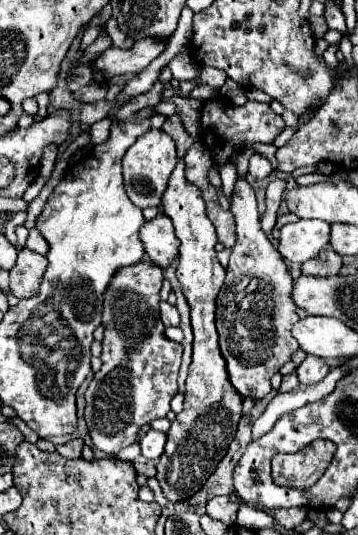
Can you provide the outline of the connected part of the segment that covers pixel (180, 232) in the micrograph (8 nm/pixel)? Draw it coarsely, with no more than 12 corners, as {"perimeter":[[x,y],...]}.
{"perimeter":[[180,159],[162,195],[194,353],[156,479],[170,501],[214,473],[242,417],[218,347],[226,269]]}

